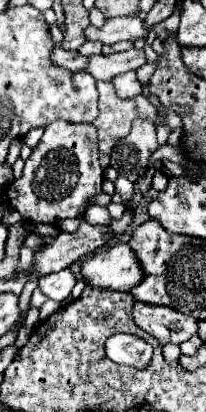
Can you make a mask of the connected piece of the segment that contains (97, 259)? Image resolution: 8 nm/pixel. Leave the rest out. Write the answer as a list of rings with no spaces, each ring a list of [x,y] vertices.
[[[117,242],[111,248],[91,256],[81,266],[81,274],[93,288],[121,292],[131,292],[131,288],[143,280],[139,260],[133,256],[133,250],[127,242]]]

